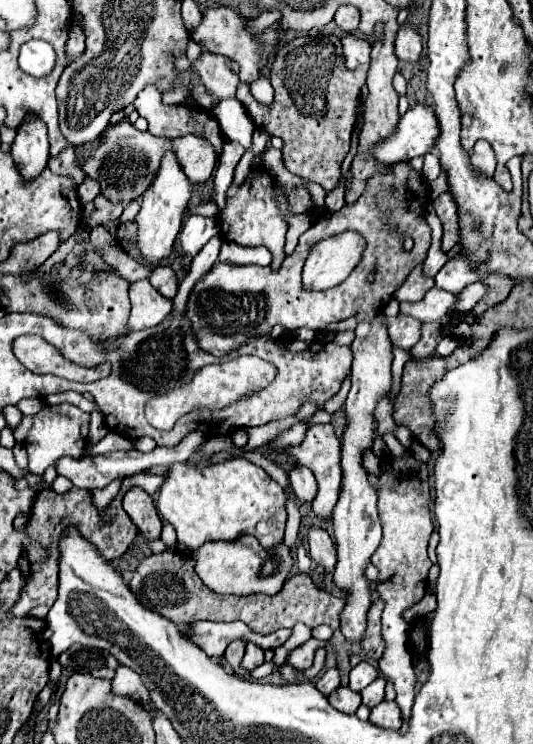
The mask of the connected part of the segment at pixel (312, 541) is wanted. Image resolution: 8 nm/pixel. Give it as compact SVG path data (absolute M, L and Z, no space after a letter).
M312 528L308 532L308 554L310 558L324 568L326 574L334 572L336 566L336 548L332 536L322 528Z

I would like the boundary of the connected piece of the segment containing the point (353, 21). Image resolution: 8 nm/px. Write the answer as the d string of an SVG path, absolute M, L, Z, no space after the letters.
M340 6L336 16L334 16L334 22L346 32L346 34L354 34L360 26L360 12L356 6Z

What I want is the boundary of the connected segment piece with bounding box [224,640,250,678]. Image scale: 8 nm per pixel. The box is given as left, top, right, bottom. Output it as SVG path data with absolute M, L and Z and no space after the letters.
M241 640L231 642L224 652L224 660L230 666L230 670L240 676L240 678L250 678L250 672L242 668L242 658L244 656L244 642Z

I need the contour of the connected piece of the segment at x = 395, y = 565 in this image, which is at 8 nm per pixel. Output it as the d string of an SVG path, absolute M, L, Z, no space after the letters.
M408 452L402 460L386 458L382 462L382 476L378 486L378 512L382 518L384 536L378 550L372 556L372 564L380 570L376 580L376 590L386 602L382 612L382 638L386 642L384 656L378 660L378 668L384 678L392 680L396 688L396 704L402 710L404 722L410 722L414 694L412 682L416 682L416 674L412 668L412 654L406 648L408 628L410 624L404 620L404 612L412 608L426 592L426 576L432 566L428 560L428 538L434 530L430 520L430 484L428 484L428 466L416 462Z

